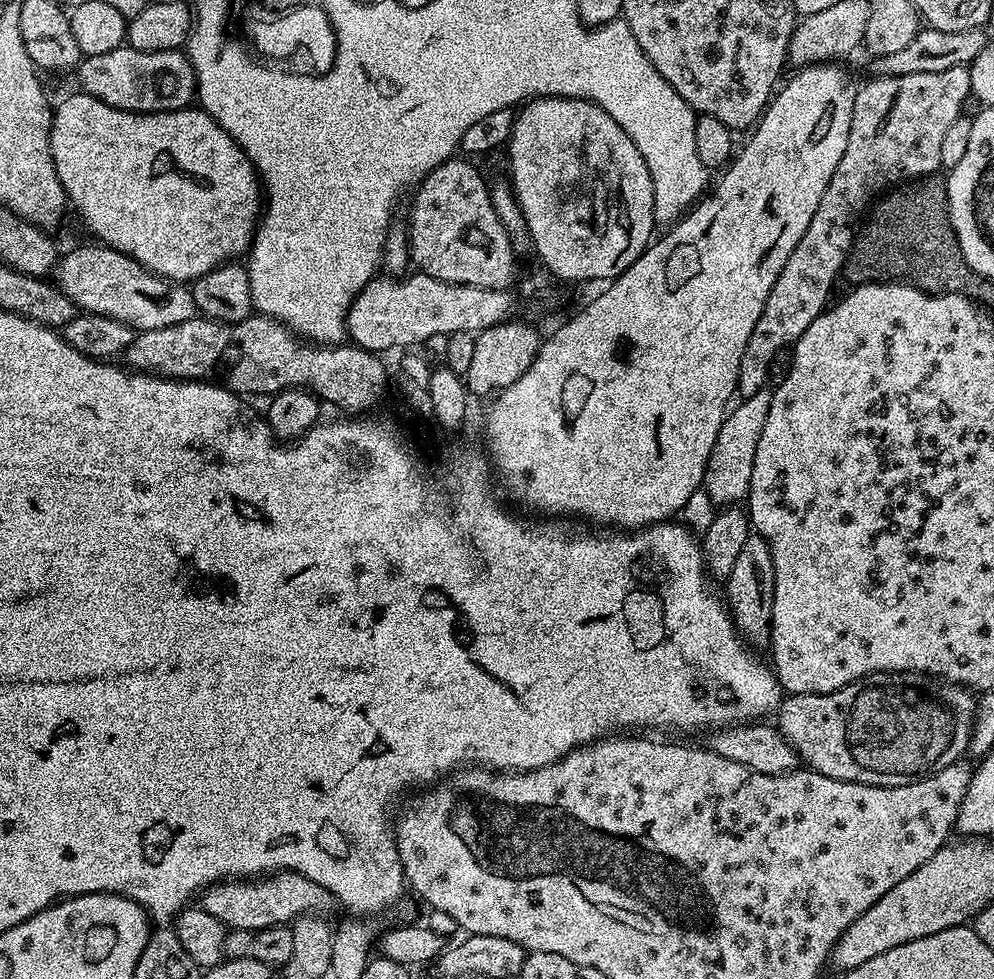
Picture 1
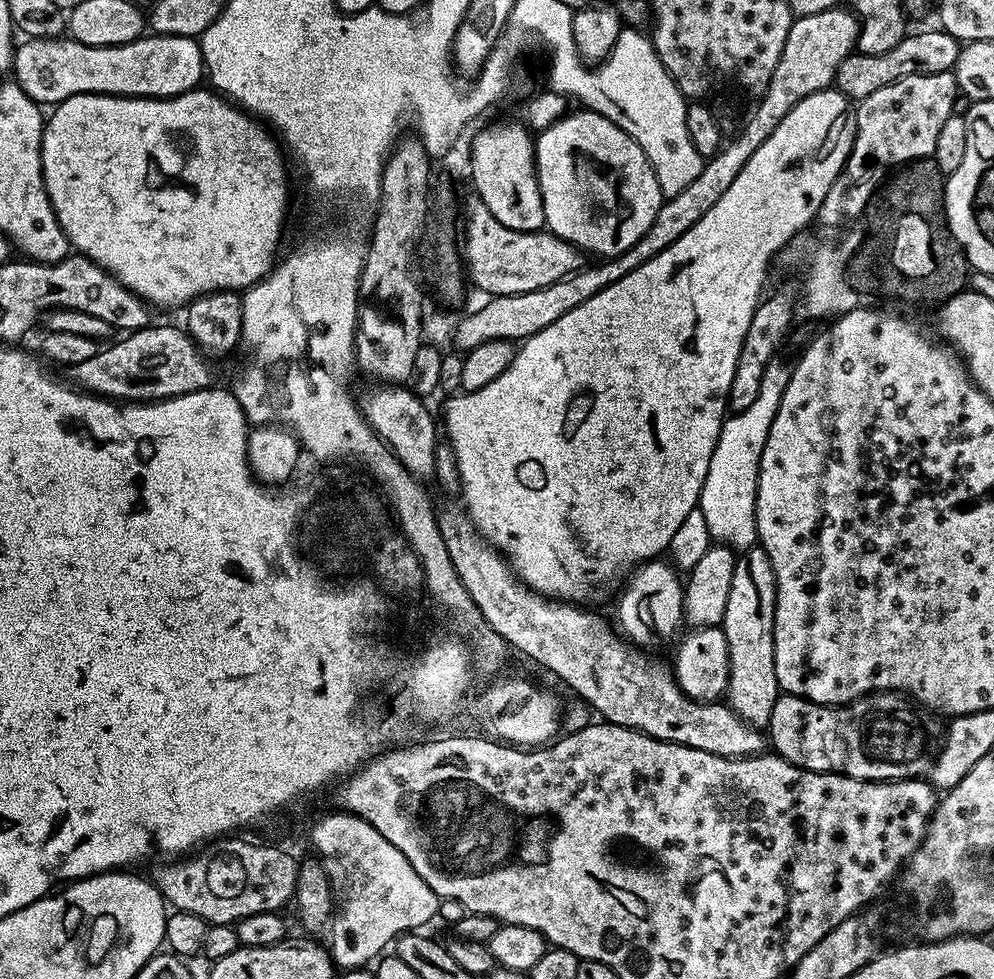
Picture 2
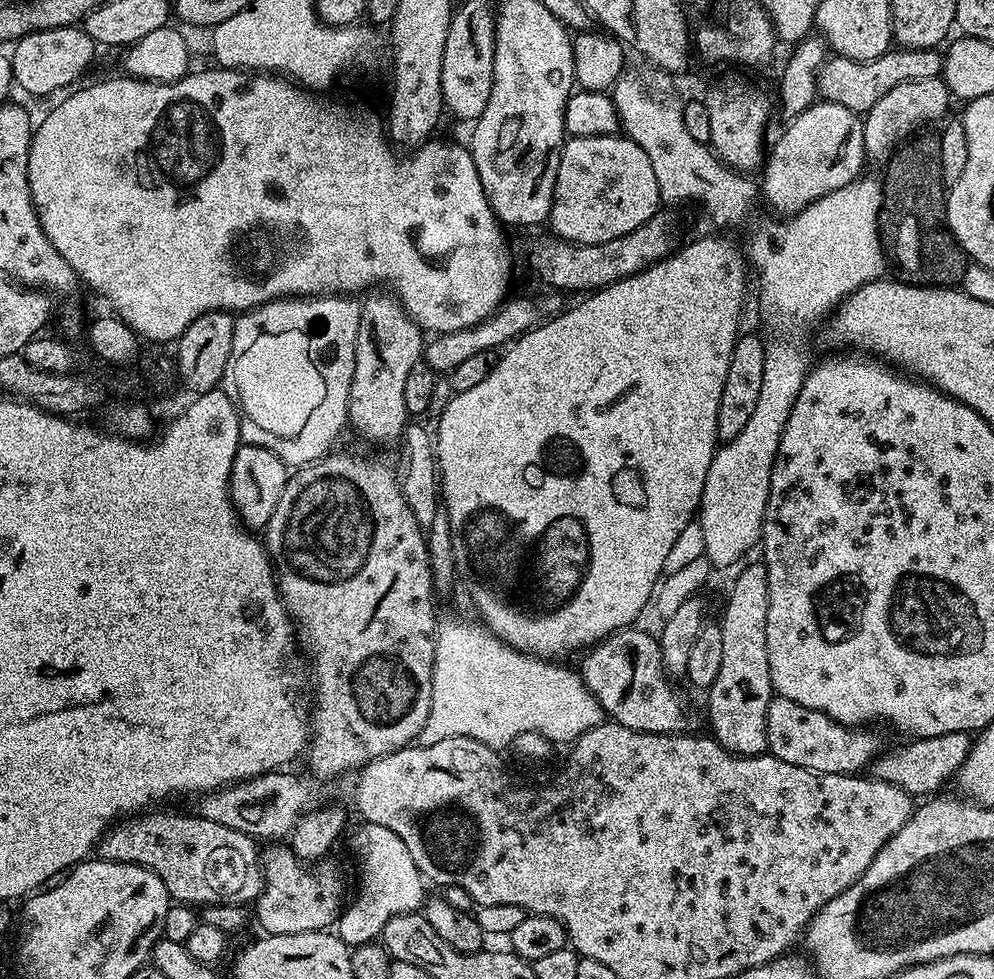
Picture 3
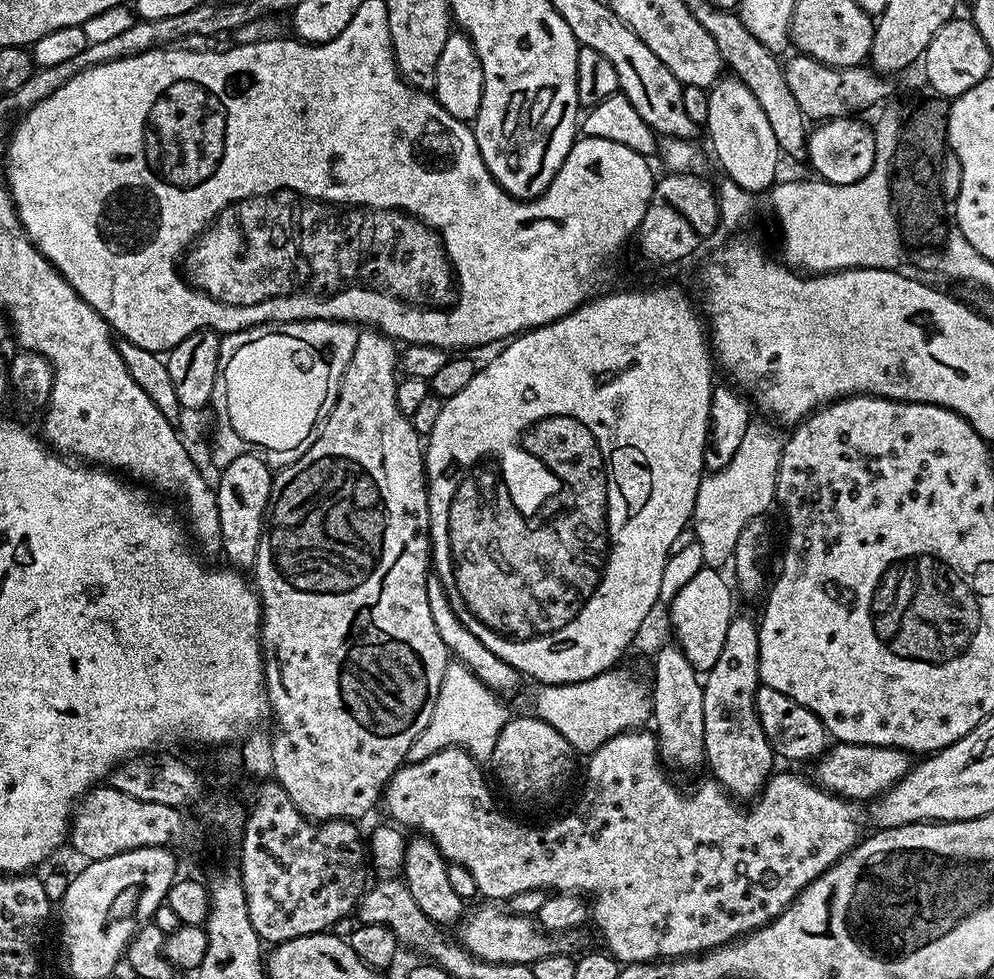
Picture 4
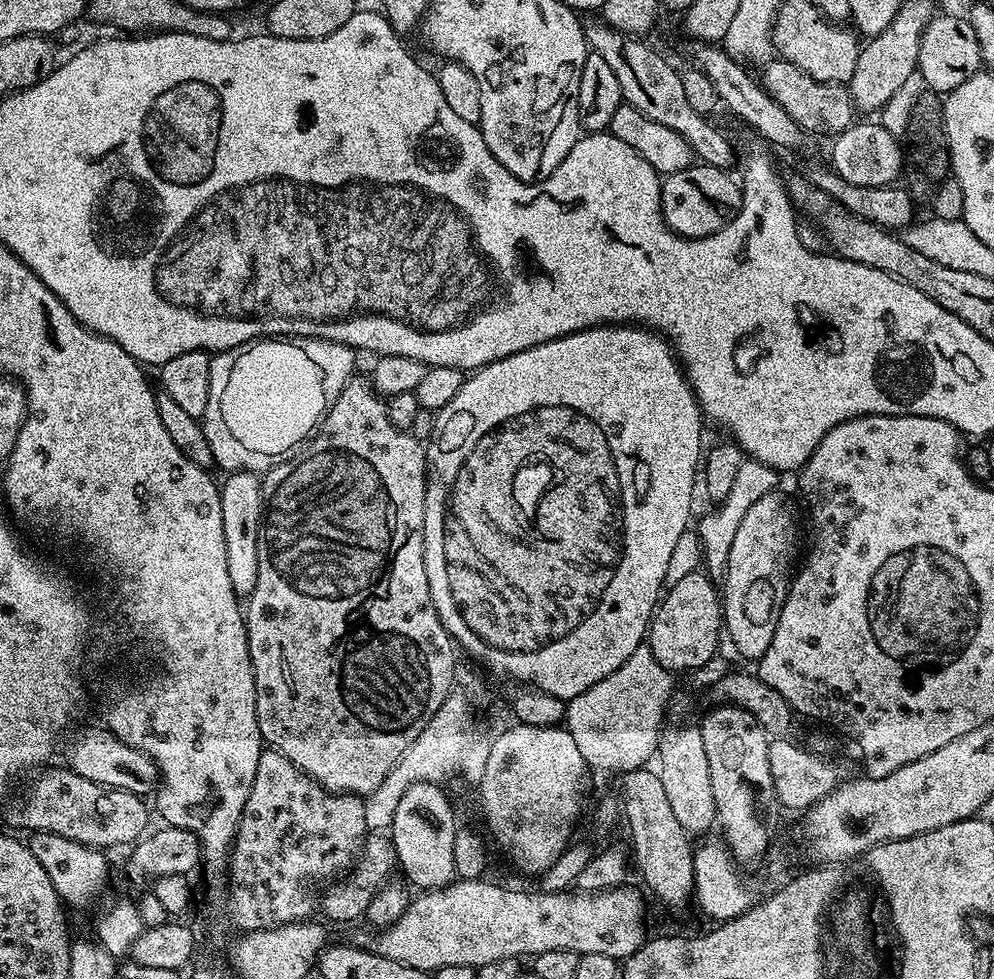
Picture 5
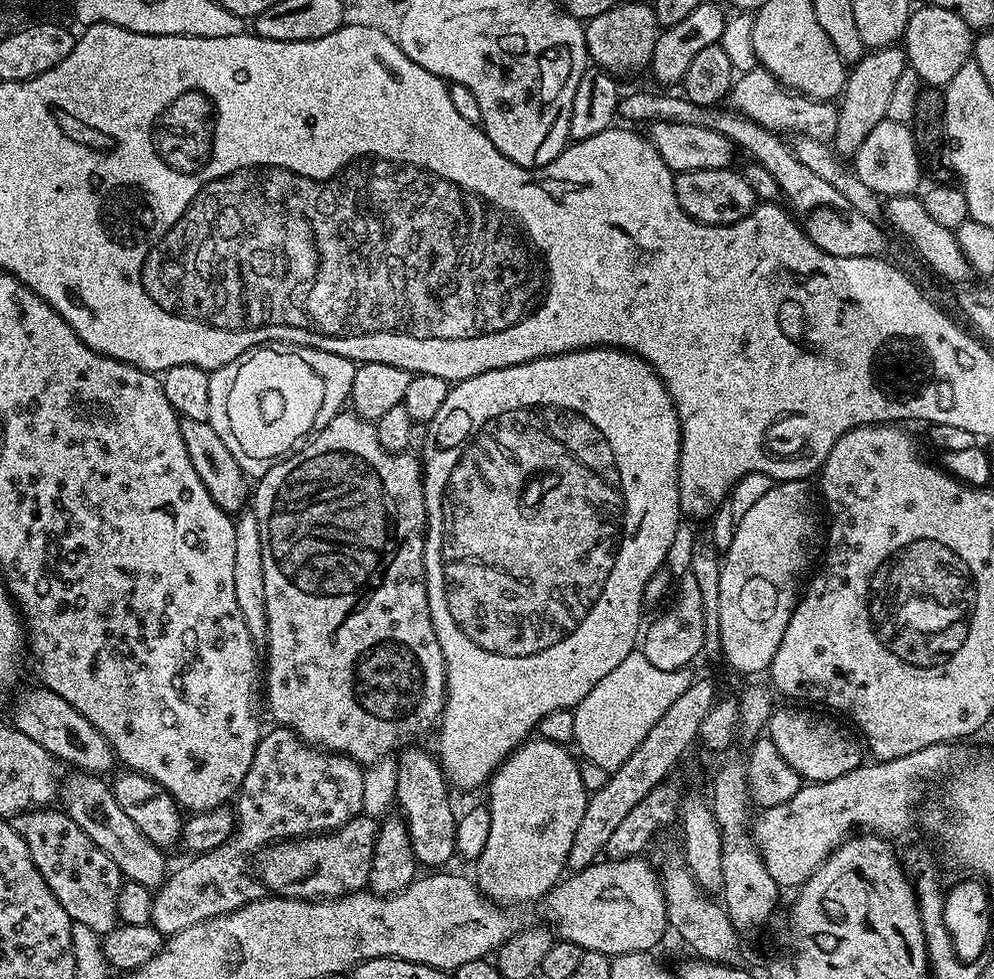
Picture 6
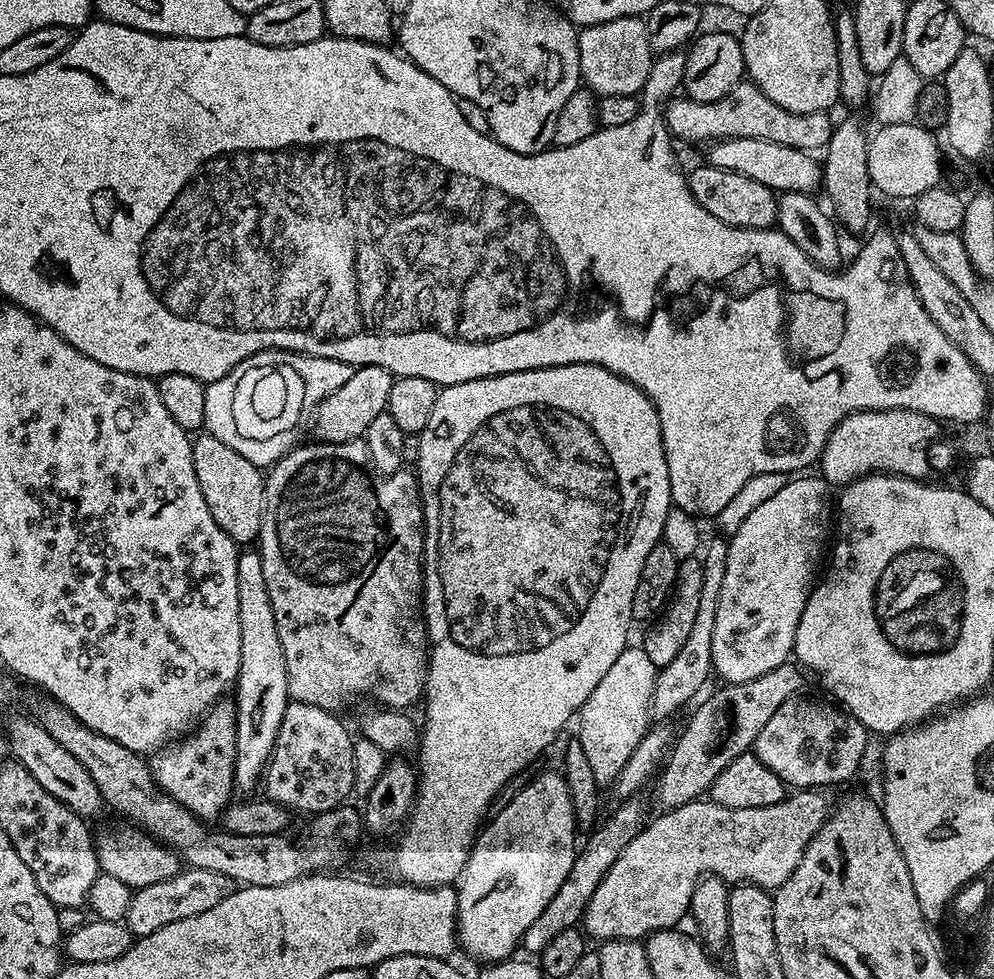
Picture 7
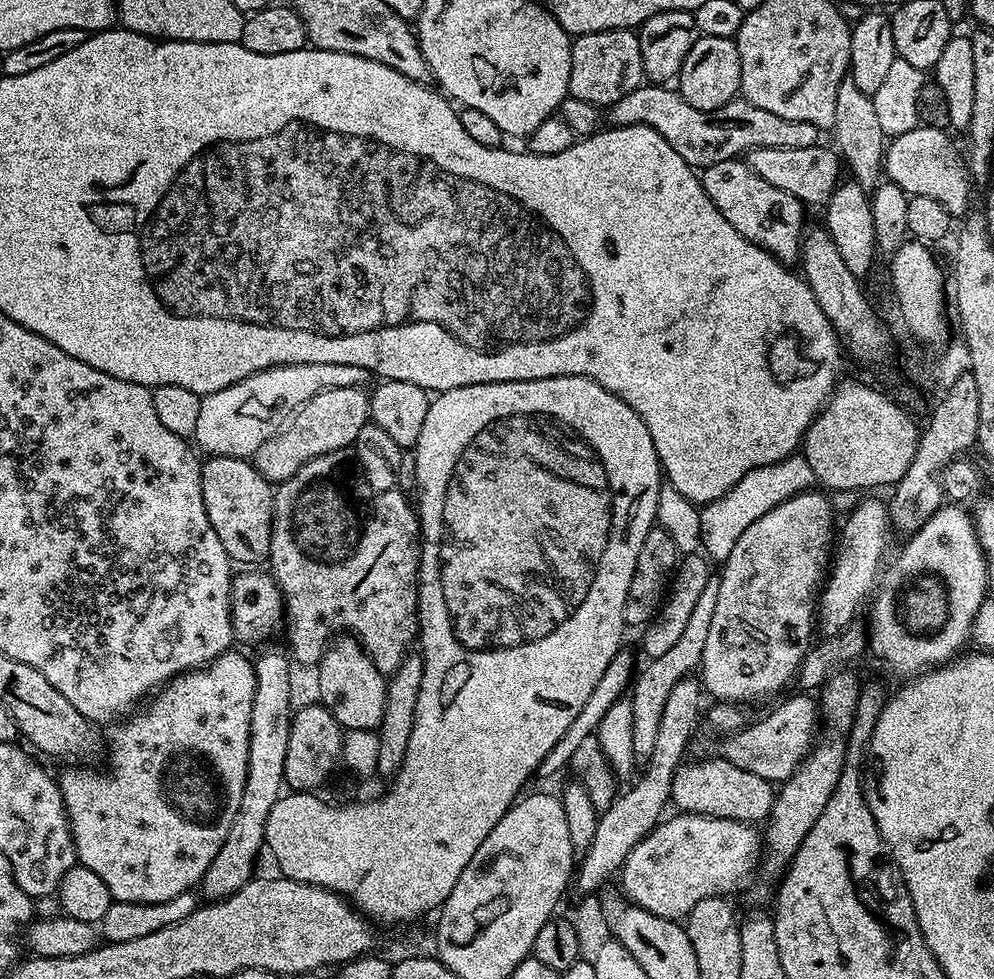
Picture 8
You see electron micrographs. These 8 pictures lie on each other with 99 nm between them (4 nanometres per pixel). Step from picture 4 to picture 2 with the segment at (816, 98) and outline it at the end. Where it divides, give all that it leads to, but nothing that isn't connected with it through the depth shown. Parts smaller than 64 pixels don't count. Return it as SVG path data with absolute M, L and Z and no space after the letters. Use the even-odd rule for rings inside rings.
M943 30L935 31L909 31L898 42L898 46L886 50L886 54L853 51L852 55L842 62L842 66L838 66L834 81L835 87L843 96L847 96L849 101L859 102L870 94L874 94L874 90L882 90L882 86L890 86L890 82L898 82L898 78L952 72L962 47L961 41L954 39L950 33Z

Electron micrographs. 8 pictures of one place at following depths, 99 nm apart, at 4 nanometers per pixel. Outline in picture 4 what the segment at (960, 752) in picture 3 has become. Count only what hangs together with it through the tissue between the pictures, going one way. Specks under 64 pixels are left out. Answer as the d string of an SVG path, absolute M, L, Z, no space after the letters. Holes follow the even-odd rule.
M836 742L815 761L814 780L820 787L833 792L836 796L844 797L845 800L868 802L893 788L908 773L910 767L908 760L910 760L909 753L897 748Z

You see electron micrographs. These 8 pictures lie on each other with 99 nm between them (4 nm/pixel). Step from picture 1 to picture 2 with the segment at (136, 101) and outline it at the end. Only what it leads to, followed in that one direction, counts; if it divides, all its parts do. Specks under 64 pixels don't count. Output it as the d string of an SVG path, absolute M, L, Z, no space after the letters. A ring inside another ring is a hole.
M145 34L139 40L130 42L129 44L119 44L118 46L86 46L82 42L71 38L53 38L50 40L37 40L28 38L23 41L25 44L15 49L13 57L13 71L16 72L14 82L22 90L26 90L26 94L31 100L36 101L41 106L55 106L61 104L66 98L77 96L83 92L93 92L94 94L102 94L104 96L141 96L142 98L170 98L178 94L186 94L190 90L201 87L202 81L206 76L204 66L204 55L200 49L199 39L190 36L157 36L155 34Z

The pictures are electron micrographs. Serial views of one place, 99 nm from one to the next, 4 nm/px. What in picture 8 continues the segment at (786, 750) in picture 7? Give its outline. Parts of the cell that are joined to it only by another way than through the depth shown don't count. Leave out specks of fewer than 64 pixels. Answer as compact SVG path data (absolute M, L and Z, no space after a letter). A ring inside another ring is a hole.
M811 695L792 696L784 700L769 716L729 732L723 737L719 755L726 762L734 762L742 770L750 770L750 774L758 774L758 778L766 778L770 782L783 782L794 774L794 770L805 758L808 751L818 739L821 727L820 709Z

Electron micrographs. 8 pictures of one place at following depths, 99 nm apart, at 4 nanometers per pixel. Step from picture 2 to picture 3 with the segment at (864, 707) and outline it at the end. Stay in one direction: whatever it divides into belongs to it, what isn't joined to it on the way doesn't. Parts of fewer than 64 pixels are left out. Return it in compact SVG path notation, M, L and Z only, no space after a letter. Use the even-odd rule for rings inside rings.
M773 695L768 707L766 734L769 745L774 746L774 754L782 762L790 762L790 766L802 766L811 772L856 774L867 769L882 751L880 740L872 730L868 726L845 727L818 710L798 706L798 702L777 695Z

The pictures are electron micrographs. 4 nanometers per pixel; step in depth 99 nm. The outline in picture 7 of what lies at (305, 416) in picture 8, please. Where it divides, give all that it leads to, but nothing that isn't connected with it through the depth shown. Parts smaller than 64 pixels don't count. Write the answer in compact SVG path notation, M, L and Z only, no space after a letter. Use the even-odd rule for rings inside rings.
M366 364L353 370L350 382L346 382L346 386L338 386L338 390L334 390L334 394L326 397L315 409L315 439L321 444L337 444L361 439L370 422L373 422L378 414L386 411L393 379L392 373L387 372L382 366Z

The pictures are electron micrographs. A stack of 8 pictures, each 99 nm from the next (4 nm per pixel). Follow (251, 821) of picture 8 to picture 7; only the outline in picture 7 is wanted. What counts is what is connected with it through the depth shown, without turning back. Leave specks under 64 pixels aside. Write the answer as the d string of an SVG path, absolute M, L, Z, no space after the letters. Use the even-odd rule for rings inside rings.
M244 550L238 555L238 626L242 626L242 662L238 666L238 678L234 685L236 706L236 753L234 754L234 778L237 789L245 788L252 794L263 777L274 742L278 742L278 730L282 727L282 714L286 714L290 701L286 678L286 654L282 654L282 642L278 639L278 622L274 622L274 606L270 606L270 594L266 591L266 578L262 575L262 558L259 551Z

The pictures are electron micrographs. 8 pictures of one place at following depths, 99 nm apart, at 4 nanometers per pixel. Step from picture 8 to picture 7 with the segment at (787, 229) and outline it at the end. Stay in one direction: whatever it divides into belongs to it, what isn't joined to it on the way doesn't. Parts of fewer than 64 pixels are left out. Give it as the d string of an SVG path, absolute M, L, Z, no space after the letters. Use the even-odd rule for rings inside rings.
M707 162L701 164L701 168L689 171L687 177L688 189L702 210L714 214L714 218L732 228L770 228L776 224L777 193L773 189L762 186L762 182L754 182L754 178L746 178L746 174L734 174Z

